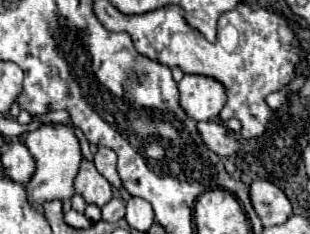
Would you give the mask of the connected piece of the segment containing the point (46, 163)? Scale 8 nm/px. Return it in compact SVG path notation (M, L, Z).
M45 124L39 130L27 134L25 146L35 160L35 172L29 178L29 182L25 184L29 202L41 206L51 200L73 198L73 194L75 194L73 180L75 180L79 164L81 164L81 146L79 146L79 140L75 138L73 130L63 124L61 126L47 126Z

